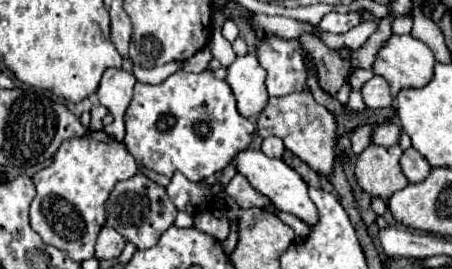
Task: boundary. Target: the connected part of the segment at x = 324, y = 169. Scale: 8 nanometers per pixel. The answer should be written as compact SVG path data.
M309 92L289 94L283 98L269 98L269 104L265 106L265 110L259 116L257 132L261 138L267 138L267 136L281 138L285 148L289 148L295 156L299 156L305 164L309 164L315 172L319 172L323 176L333 174L335 160L347 162L345 152L341 152L339 144L337 144L335 116L325 106L317 104Z

